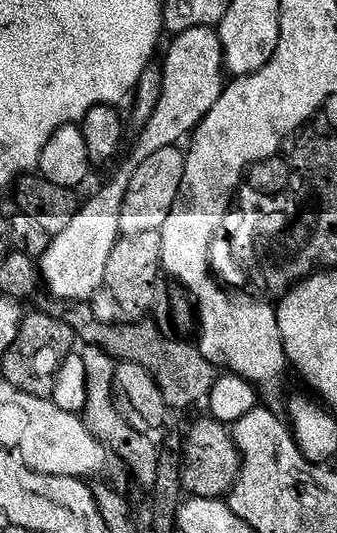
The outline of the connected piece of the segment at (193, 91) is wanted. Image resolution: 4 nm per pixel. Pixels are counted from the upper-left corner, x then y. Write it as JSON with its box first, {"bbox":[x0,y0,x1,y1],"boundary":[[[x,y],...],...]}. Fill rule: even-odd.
{"bbox":[135,27,225,164],"boundary":[[[198,27],[197,29],[189,29],[185,33],[174,36],[170,40],[171,48],[167,51],[167,64],[162,64],[163,72],[163,92],[161,93],[161,101],[157,101],[157,109],[153,113],[153,117],[149,117],[147,123],[142,124],[139,140],[135,143],[135,160],[136,164],[141,164],[149,157],[153,157],[153,153],[157,153],[166,147],[174,147],[180,141],[186,140],[188,136],[194,132],[201,120],[207,116],[209,109],[213,109],[213,105],[217,105],[217,101],[221,97],[225,86],[225,68],[223,66],[223,46],[219,40],[219,32],[213,27]]]}

